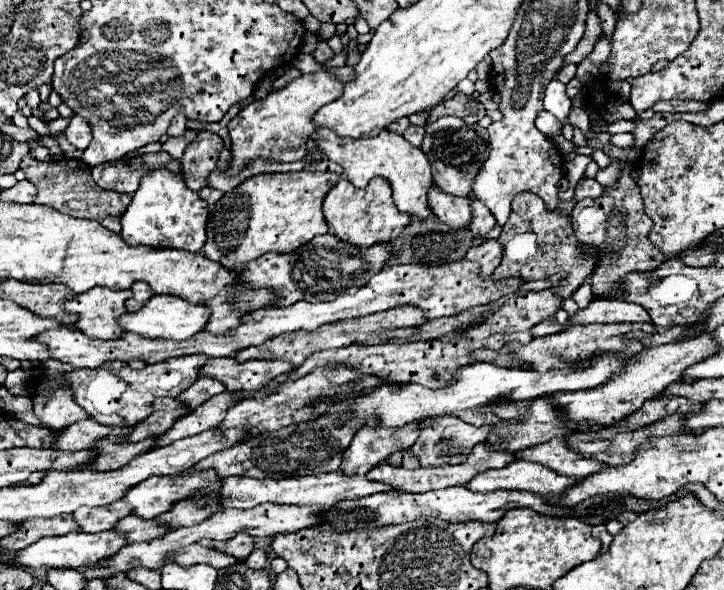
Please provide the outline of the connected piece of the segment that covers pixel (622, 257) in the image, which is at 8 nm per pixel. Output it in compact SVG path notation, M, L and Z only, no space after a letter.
M624 163L620 177L614 187L604 189L602 199L586 199L576 203L572 211L572 229L580 245L588 249L596 249L596 269L590 275L592 293L596 297L620 299L624 277L630 273L652 273L658 265L664 263L664 257L652 243L648 241L648 233L652 229L650 217L644 213L642 197L638 183L628 173L630 163Z

